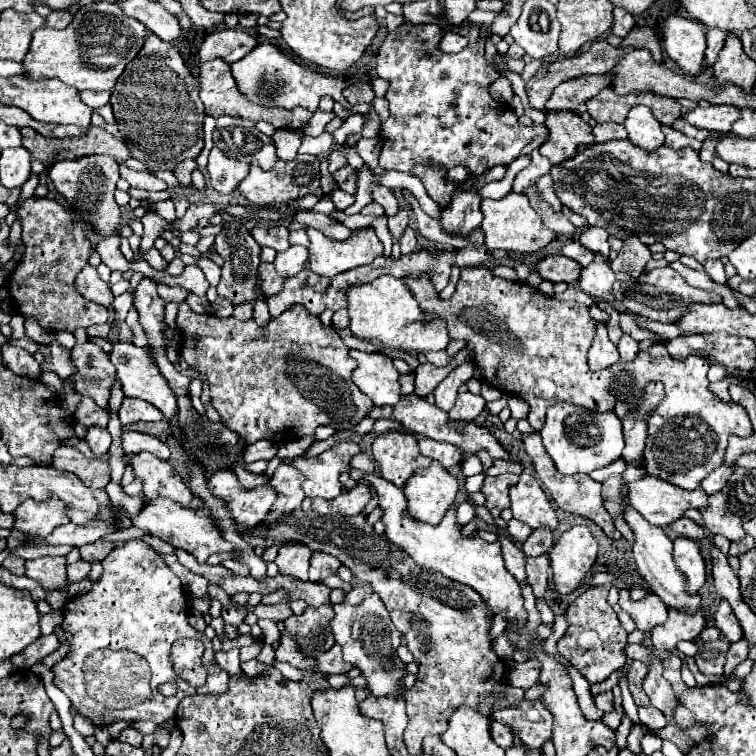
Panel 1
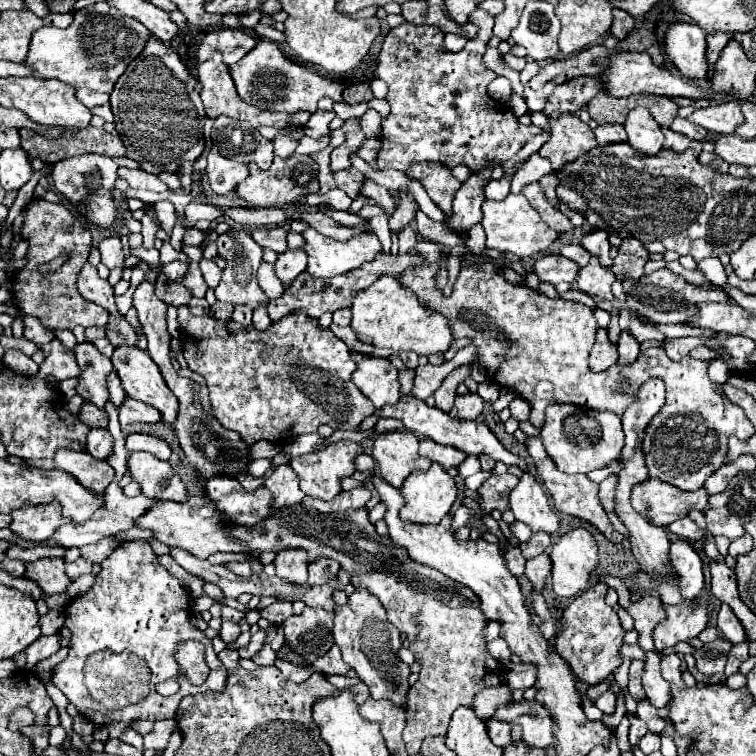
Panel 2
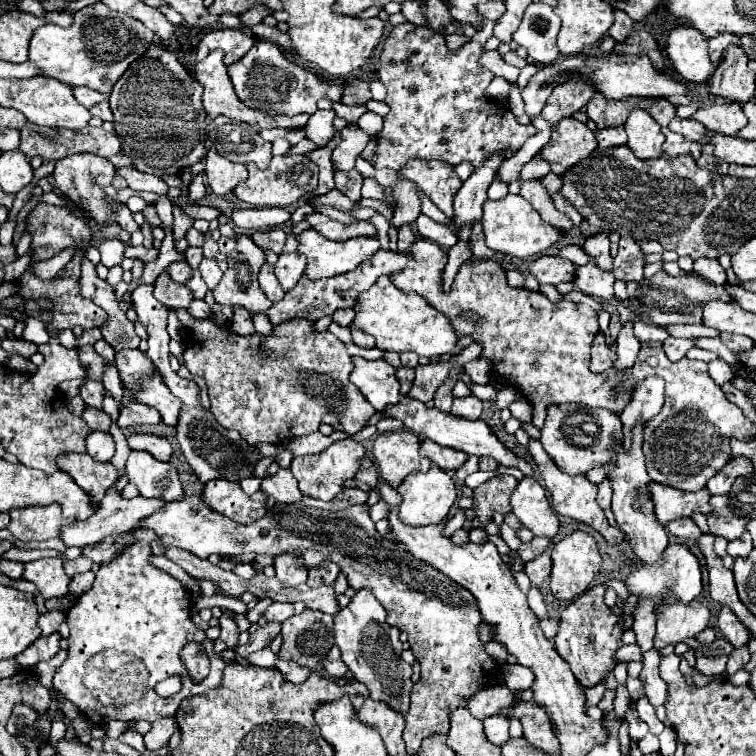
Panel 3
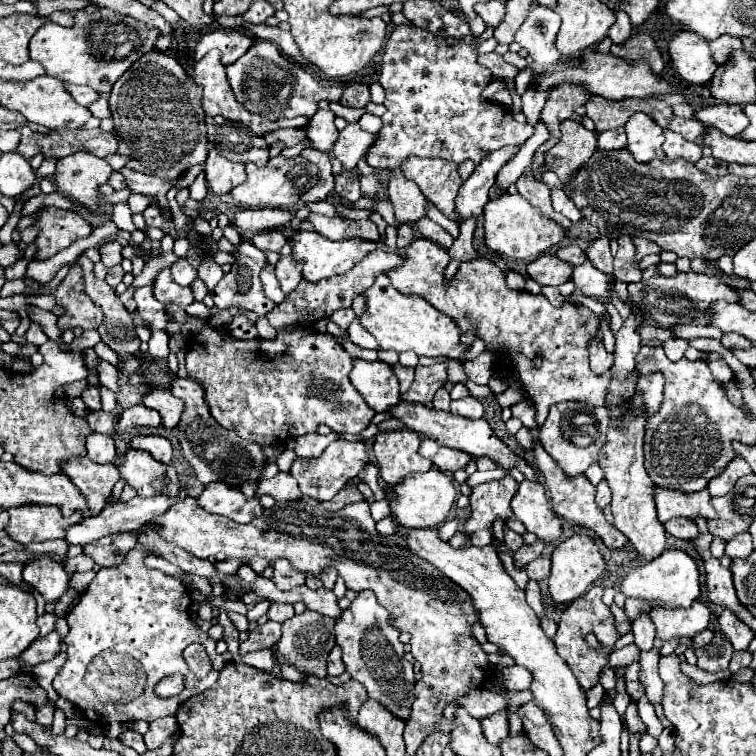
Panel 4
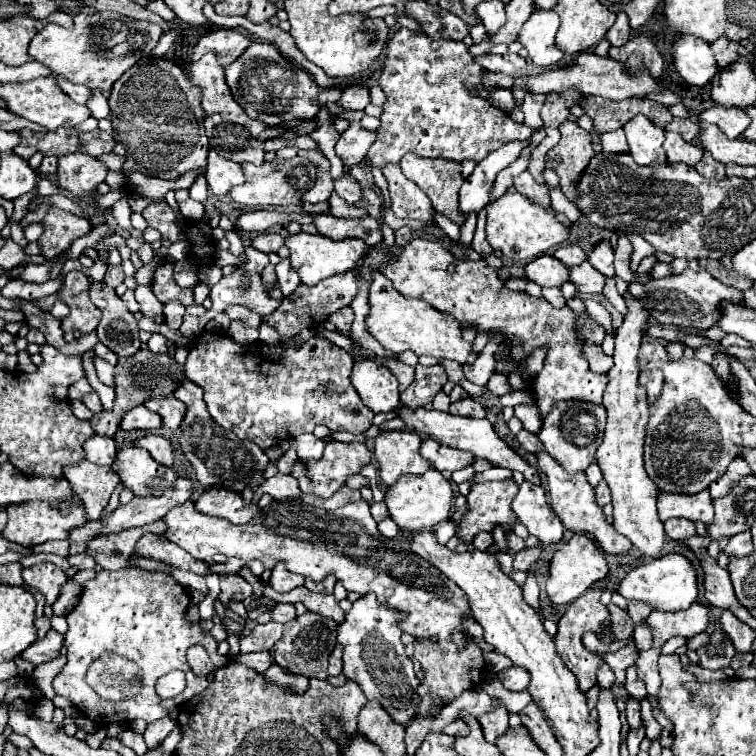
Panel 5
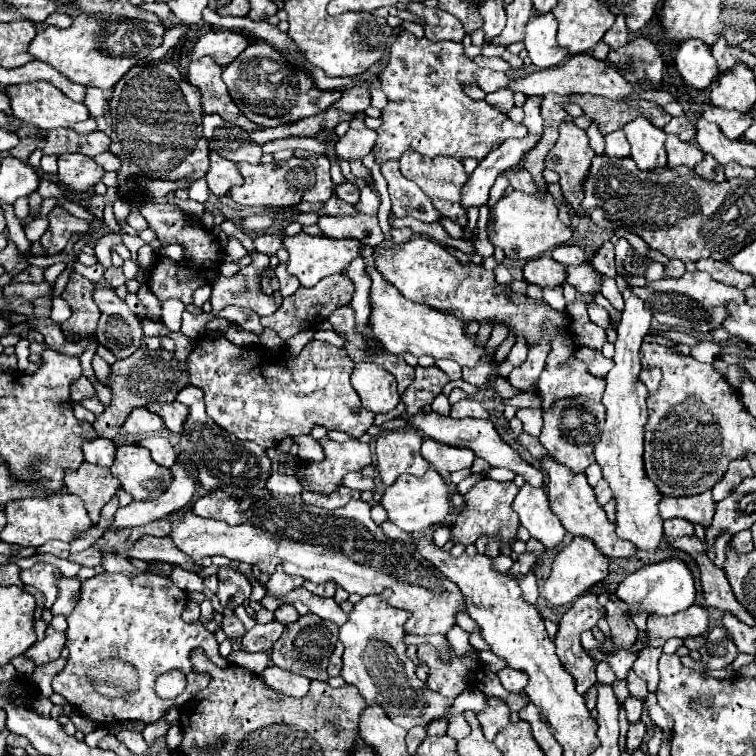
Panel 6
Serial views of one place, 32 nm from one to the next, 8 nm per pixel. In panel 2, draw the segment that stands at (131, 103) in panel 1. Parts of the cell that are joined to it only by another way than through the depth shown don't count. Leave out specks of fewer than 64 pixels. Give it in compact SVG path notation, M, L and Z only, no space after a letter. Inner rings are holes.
M150 36L146 42L142 54L130 62L126 72L118 78L112 94L110 94L110 106L114 112L114 124L120 132L120 138L128 150L128 156L142 164L142 168L158 174L160 170L176 172L178 166L184 160L196 160L204 150L204 120L206 112L200 100L200 82L188 72L188 68L182 64L178 52L164 44L162 40Z

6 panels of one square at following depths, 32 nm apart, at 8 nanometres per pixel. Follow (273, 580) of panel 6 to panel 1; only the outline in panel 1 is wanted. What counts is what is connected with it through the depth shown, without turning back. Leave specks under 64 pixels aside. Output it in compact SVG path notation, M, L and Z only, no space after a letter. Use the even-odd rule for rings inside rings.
M280 546L280 552L274 562L278 564L280 574L308 580L310 556L312 554L310 554L310 550L306 550L306 546Z

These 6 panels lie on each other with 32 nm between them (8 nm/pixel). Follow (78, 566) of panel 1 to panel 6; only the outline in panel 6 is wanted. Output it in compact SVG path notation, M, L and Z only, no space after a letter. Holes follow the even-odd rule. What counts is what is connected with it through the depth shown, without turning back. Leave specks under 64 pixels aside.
M88 548L80 554L70 554L68 559L70 562L76 562L80 566L86 566L86 568L94 568L100 564L100 552L96 548Z

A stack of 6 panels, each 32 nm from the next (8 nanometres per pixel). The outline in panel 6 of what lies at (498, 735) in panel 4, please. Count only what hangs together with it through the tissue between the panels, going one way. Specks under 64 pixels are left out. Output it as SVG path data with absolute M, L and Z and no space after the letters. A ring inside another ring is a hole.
M490 698L490 706L478 714L478 720L480 720L482 730L486 734L486 740L492 742L496 738L496 734L502 728L506 728L508 716L510 716L508 706L502 700L498 700L498 698Z

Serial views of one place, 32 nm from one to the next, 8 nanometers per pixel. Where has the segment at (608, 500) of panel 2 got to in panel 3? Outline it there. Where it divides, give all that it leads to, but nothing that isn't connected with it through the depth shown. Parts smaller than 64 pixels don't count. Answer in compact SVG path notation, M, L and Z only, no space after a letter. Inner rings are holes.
M606 478L604 482L600 482L598 488L600 488L600 490L598 490L598 504L600 504L604 510L610 510L610 506L612 506L612 488L608 478Z

